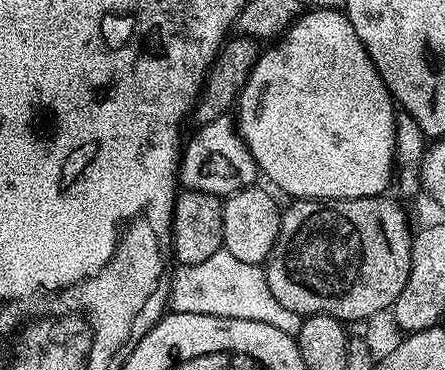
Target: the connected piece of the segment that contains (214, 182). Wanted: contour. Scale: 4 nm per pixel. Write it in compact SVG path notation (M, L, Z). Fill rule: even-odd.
M229 114L208 121L197 128L194 136L180 152L180 183L185 190L203 191L219 197L235 195L259 182L258 163L238 131L237 122Z

